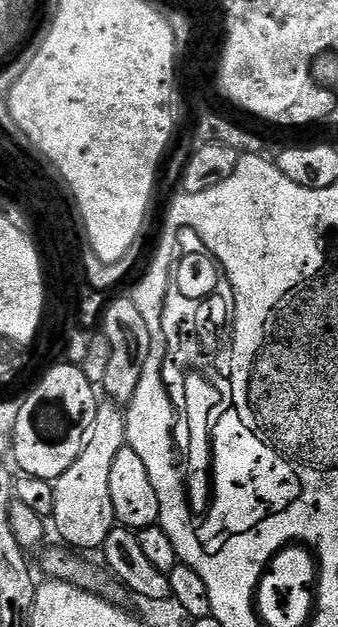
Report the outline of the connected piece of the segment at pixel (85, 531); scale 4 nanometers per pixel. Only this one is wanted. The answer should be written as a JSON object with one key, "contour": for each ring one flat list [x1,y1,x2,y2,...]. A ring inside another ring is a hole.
{"contour":[[102,402,99,403,98,409,96,410,96,418,92,422,92,426,88,430,86,435,86,445,80,450,80,454,76,458,76,462,72,462,72,466,68,466,68,470,64,470,64,474,60,474,60,478,53,481,54,486,54,514,52,517,52,528,58,531,58,536,63,545,69,546,74,550,82,550,78,548,94,548,94,550,101,549,102,544,108,538,108,534,116,526,116,521,114,518,114,511,112,510,112,493,108,490,108,478,112,471,112,462,116,459,116,454,120,454,120,450,127,447,126,443,126,414,125,411,119,405,113,402]]}

